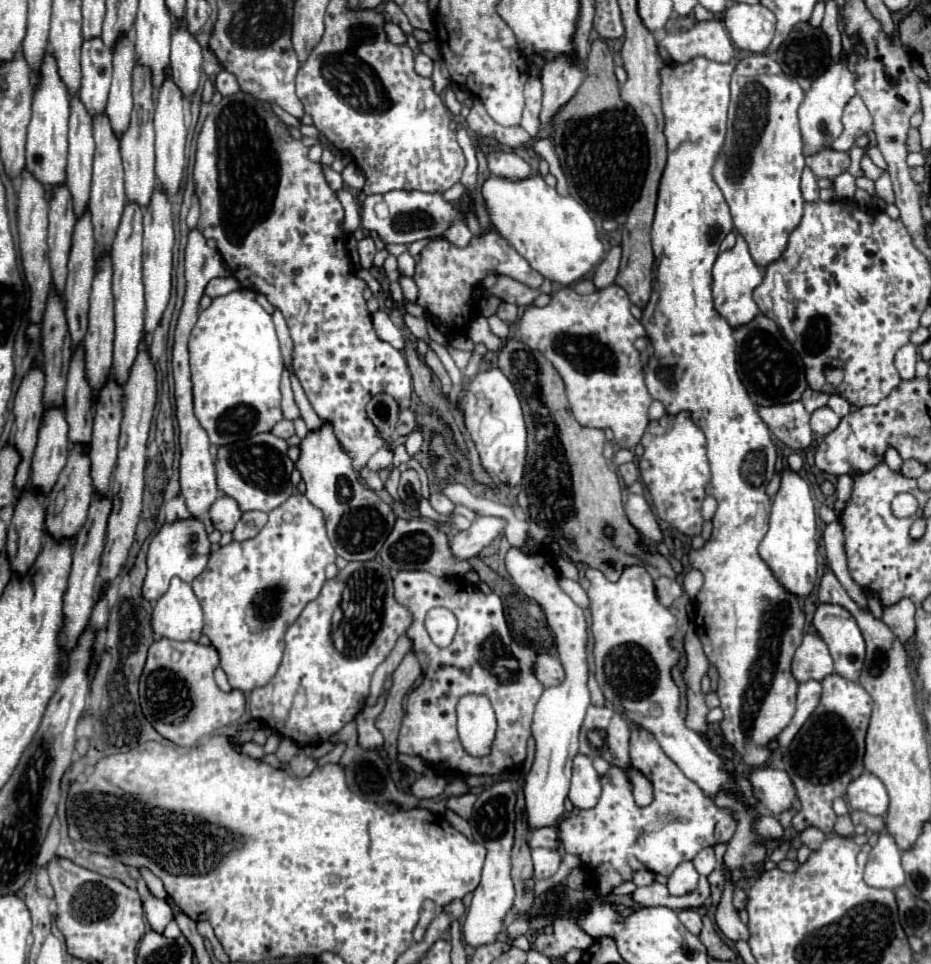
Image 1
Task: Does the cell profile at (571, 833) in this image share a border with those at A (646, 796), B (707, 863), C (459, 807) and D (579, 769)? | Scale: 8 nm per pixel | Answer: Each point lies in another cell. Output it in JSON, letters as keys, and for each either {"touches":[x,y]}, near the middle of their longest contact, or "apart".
{"A":{"touches":[631,787]},"B":{"touches":[700,851]},"C":"apart","D":{"touches":[596,802]}}

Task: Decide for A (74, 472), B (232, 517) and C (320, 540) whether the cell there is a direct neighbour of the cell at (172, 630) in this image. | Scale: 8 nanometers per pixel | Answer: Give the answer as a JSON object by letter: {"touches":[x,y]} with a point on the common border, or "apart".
{"A":"apart","B":"apart","C":{"touches":[200,605]}}

